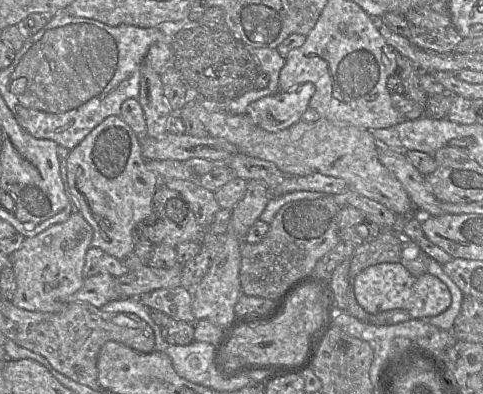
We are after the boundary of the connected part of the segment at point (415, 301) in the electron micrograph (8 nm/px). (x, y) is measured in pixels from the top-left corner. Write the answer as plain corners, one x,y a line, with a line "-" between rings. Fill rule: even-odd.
380,263
362,270
355,277
354,293
358,304
369,314
404,309
411,318
431,318
451,305
451,293
439,278
430,273
414,277
401,263

